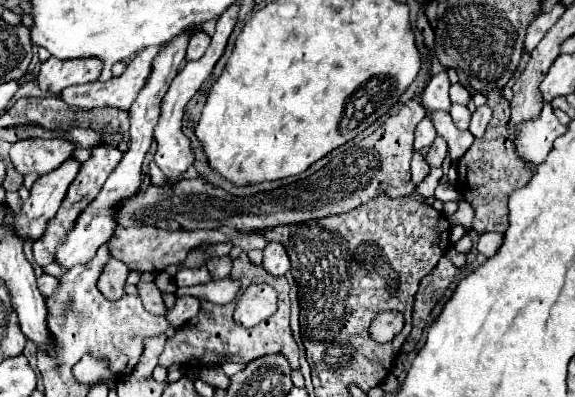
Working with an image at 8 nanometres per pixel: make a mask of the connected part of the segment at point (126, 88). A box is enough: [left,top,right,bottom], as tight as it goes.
[60,47,160,111]

